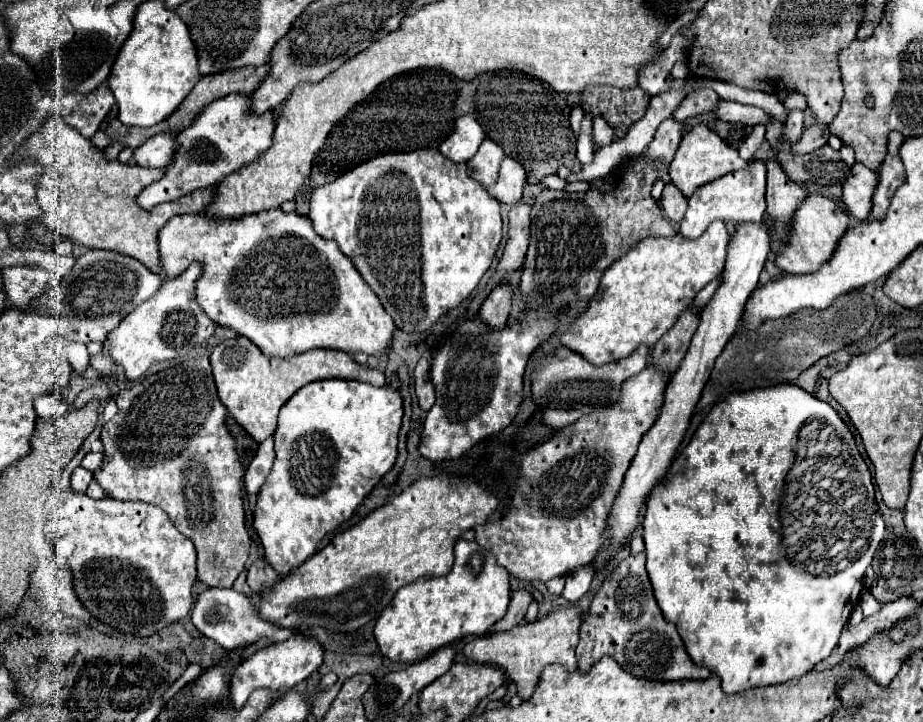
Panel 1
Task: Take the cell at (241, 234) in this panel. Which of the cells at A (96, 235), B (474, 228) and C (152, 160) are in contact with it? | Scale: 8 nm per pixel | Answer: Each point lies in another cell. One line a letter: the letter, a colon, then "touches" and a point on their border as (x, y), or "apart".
A: touches (157, 241)
B: touches (355, 268)
C: apart

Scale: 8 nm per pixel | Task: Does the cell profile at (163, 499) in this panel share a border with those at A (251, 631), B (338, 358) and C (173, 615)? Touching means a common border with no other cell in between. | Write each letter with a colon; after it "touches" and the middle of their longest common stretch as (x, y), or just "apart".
A: touches (220, 587)
B: touches (215, 385)
C: touches (169, 520)

